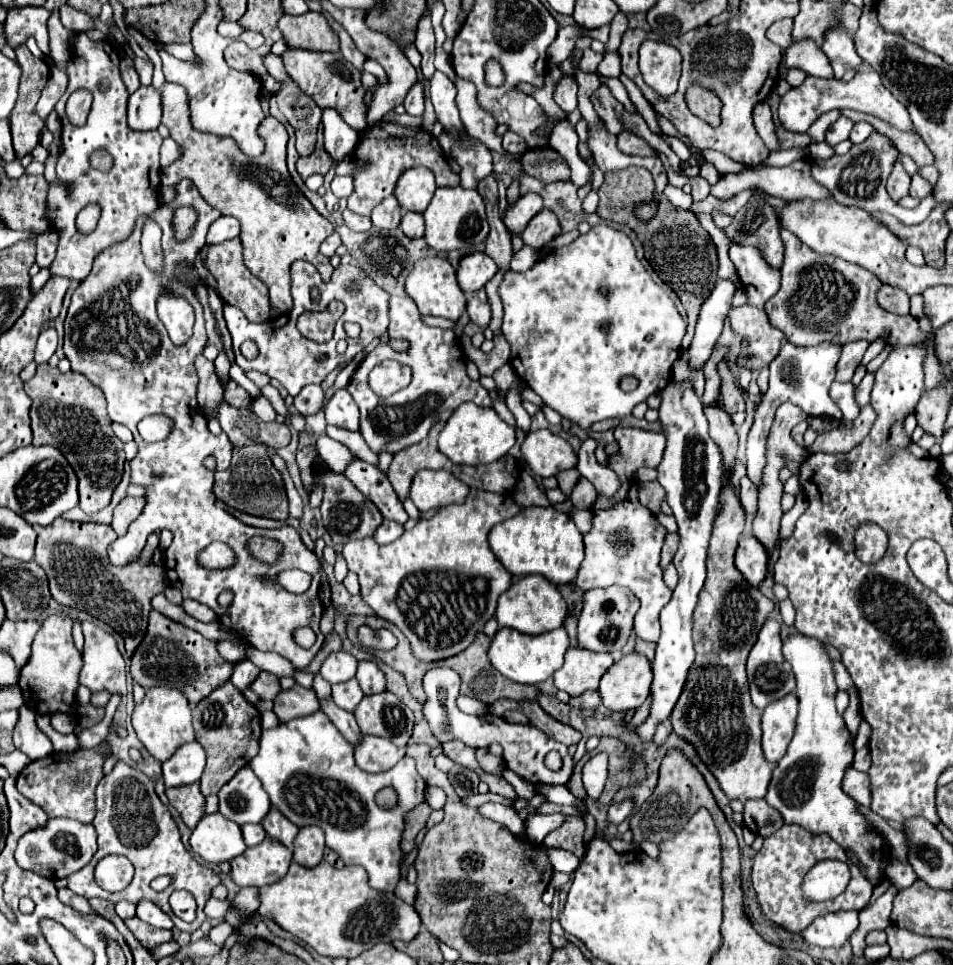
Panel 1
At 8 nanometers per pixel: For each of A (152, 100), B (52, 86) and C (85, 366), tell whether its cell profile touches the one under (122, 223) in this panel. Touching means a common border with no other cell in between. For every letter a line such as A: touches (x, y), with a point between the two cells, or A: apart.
A: touches (128, 123)
B: touches (65, 88)
C: touches (114, 244)

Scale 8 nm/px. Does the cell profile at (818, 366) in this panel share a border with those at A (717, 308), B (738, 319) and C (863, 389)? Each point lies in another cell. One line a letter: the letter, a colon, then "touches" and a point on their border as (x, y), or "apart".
A: apart
B: touches (777, 354)
C: apart

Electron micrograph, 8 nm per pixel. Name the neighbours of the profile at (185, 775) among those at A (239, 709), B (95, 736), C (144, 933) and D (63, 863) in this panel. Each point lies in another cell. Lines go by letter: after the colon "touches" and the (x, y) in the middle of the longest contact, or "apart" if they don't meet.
A: touches (205, 757)
B: apart
C: apart
D: apart

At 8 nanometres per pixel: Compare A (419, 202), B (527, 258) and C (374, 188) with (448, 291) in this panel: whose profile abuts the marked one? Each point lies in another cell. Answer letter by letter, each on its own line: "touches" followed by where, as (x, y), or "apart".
A: apart
B: apart
C: apart

